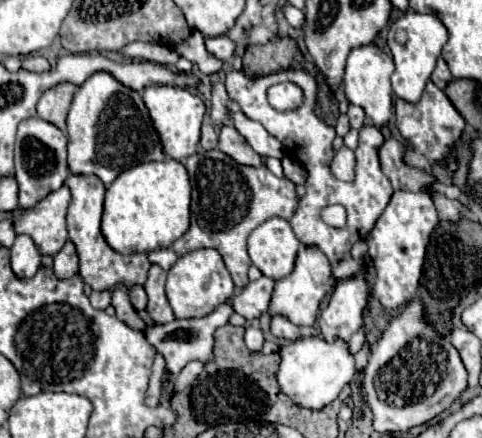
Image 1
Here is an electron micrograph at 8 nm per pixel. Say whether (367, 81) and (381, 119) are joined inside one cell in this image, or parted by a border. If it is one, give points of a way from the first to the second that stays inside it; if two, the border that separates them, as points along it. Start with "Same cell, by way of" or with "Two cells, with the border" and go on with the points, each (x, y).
Same cell, by way of (376, 100)

